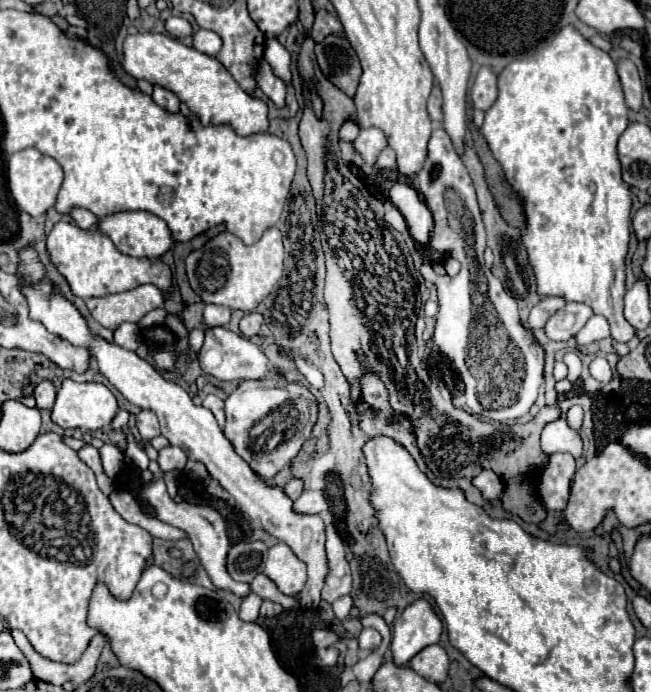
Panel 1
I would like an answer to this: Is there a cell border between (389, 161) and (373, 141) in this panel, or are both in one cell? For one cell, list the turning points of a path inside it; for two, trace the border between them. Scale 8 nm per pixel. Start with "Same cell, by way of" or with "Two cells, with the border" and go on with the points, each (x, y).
Two cells, with the border (377, 169), (377, 159), (379, 158), (381, 151), (384, 151), (388, 146)

